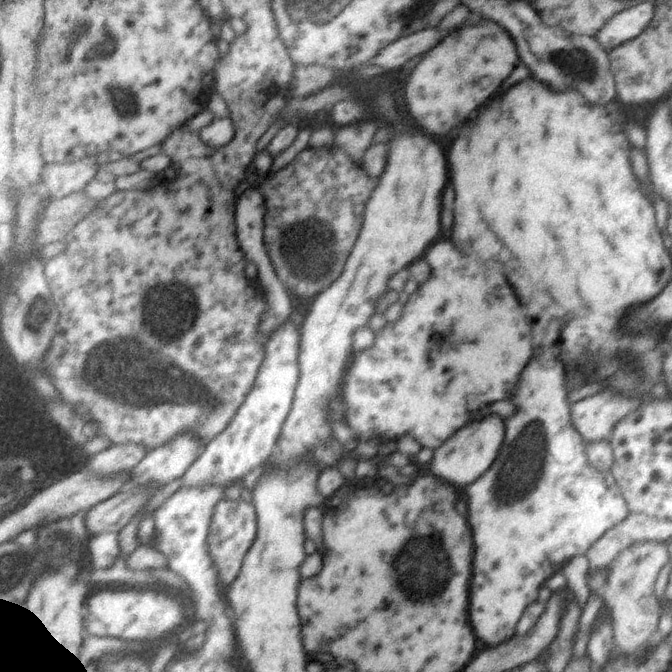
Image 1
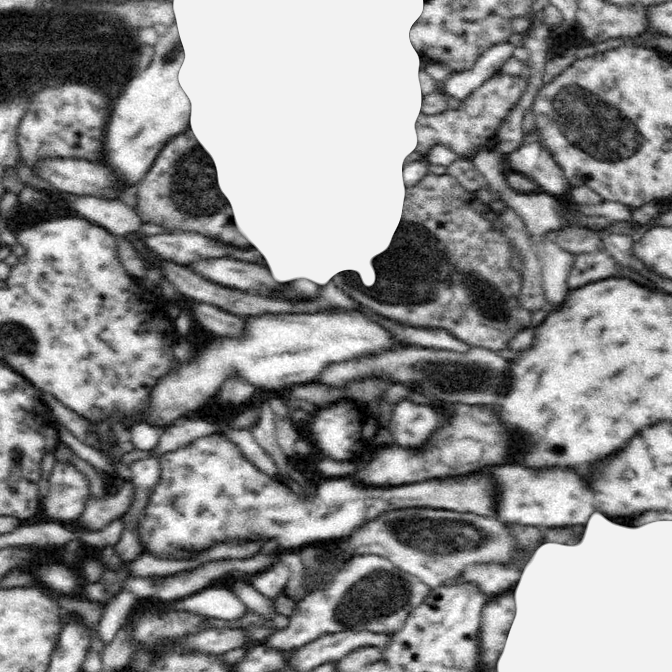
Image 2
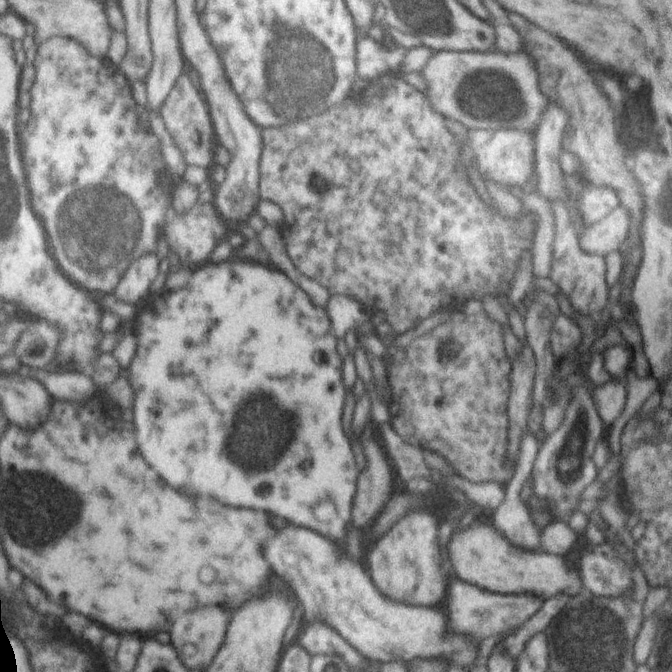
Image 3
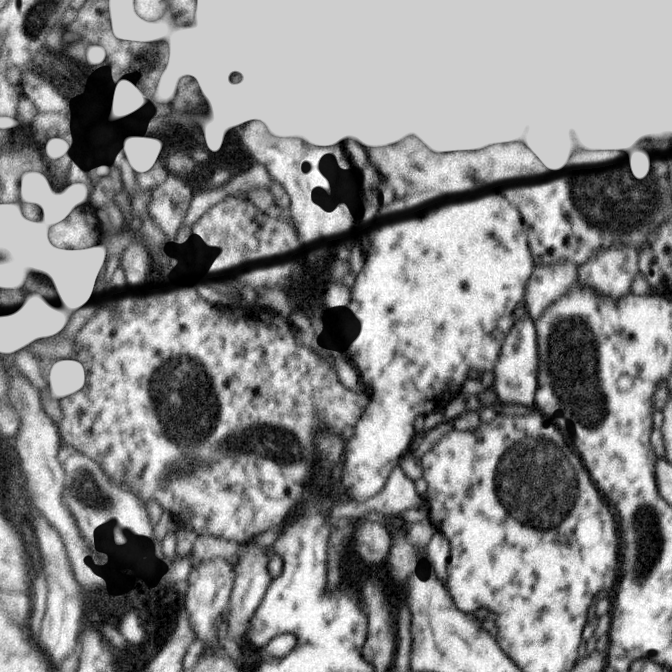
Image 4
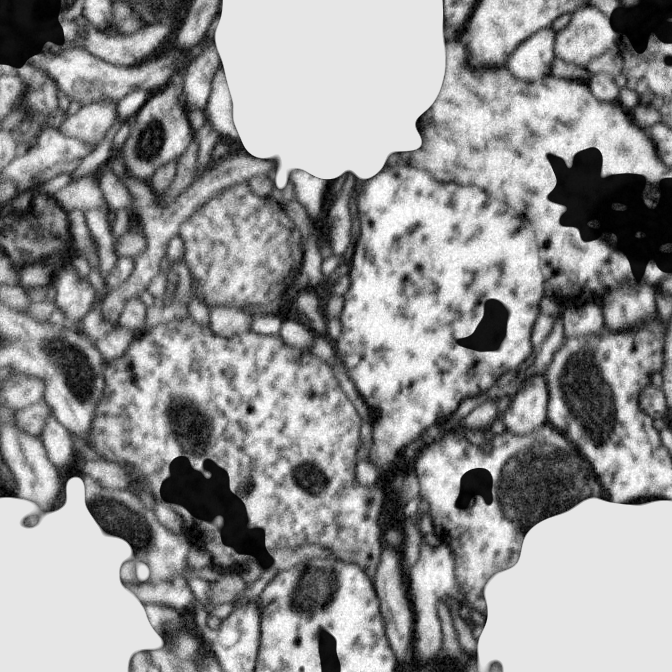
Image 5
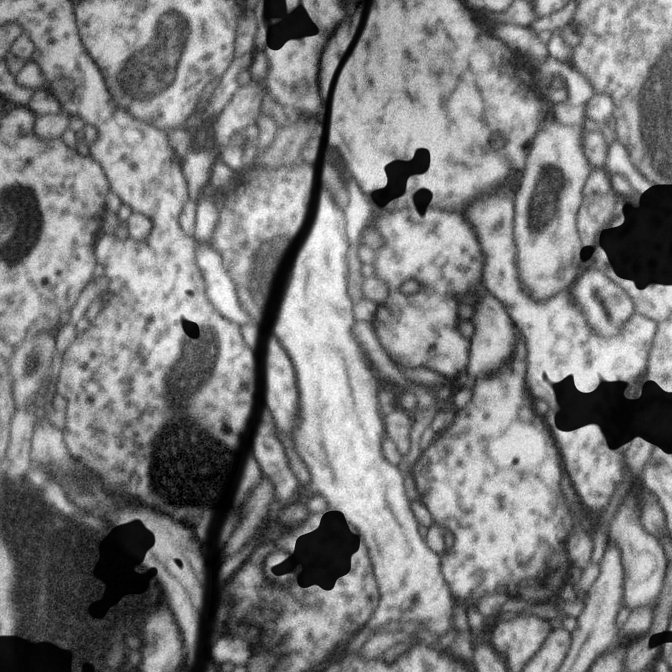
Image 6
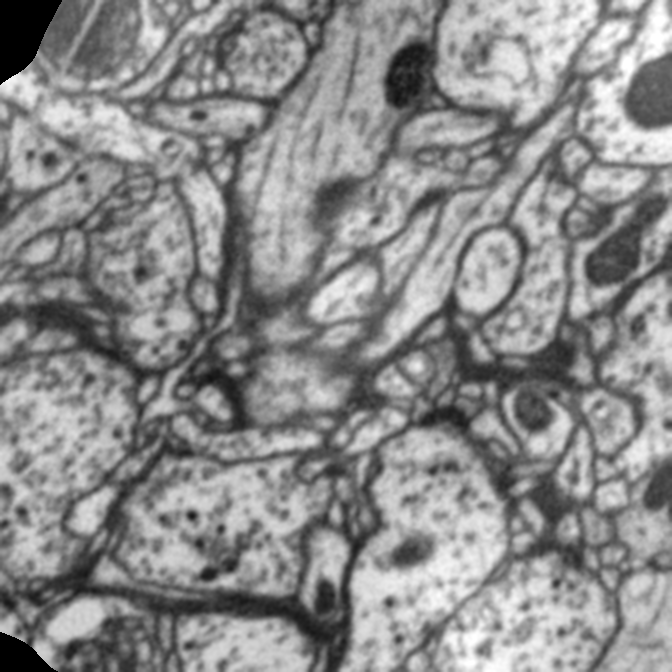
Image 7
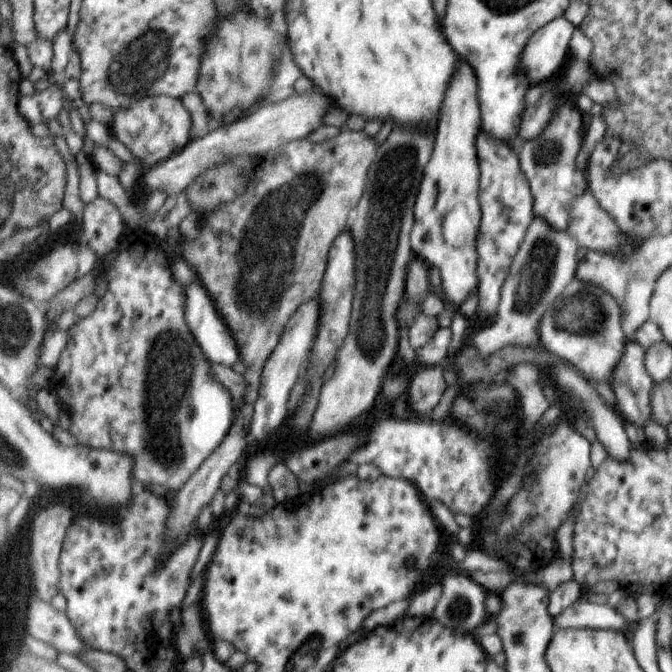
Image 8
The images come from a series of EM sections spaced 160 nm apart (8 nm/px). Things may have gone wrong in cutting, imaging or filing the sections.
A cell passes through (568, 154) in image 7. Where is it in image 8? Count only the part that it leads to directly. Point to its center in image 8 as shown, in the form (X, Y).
(448, 240)

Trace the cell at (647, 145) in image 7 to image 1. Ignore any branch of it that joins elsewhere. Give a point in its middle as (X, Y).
(542, 502)

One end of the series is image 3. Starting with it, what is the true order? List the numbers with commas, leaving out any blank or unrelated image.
3, 5, 4, 1, 6, 2, 8, 7

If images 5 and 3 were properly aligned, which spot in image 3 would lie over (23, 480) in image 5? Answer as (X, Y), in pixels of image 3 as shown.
(611, 128)

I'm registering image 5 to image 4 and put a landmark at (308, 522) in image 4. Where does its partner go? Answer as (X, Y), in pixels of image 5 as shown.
(310, 530)

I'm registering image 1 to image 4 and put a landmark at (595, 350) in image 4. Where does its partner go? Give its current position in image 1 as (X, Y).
(545, 494)

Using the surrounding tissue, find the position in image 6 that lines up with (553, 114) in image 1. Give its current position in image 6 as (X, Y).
(386, 29)

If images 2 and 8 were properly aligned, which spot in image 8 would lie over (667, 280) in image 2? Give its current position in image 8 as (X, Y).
(309, 1)

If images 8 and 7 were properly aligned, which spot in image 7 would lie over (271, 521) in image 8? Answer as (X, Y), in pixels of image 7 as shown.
(192, 469)

